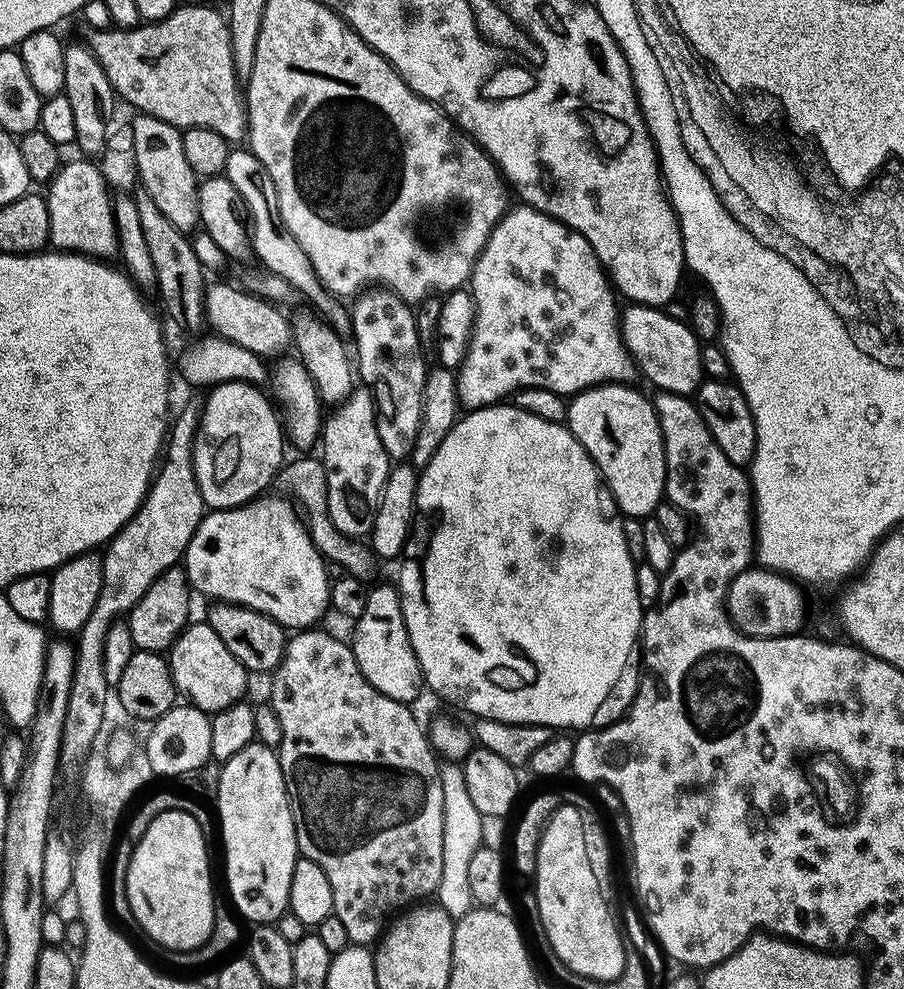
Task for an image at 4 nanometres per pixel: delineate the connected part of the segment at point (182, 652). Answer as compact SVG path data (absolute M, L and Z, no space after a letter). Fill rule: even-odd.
M189 623L188 627L184 629L183 634L172 643L166 659L177 693L179 693L187 703L191 704L193 708L200 708L204 712L215 714L225 712L230 706L241 703L241 701L245 699L244 691L248 688L250 673L244 668L242 662L226 648L225 643L222 642L221 638L218 638L218 634L214 632L208 623Z

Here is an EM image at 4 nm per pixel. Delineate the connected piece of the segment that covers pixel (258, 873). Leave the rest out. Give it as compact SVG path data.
M259 742L247 744L242 750L238 750L238 754L234 754L234 758L223 761L221 768L224 769L221 770L220 781L216 784L215 811L218 813L218 836L221 841L224 839L224 872L228 875L229 892L227 895L245 921L252 920L253 925L275 925L289 911L290 878L294 878L294 866L298 859L296 827L277 749Z

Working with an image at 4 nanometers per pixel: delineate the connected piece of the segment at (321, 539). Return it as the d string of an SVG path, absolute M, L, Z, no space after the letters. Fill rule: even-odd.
M312 454L300 455L302 456L298 457L297 460L289 459L286 466L281 467L280 471L277 472L274 481L275 491L291 500L298 509L314 546L320 551L325 561L338 563L344 568L347 575L365 582L371 581L371 576L376 572L376 564L378 565L376 553L363 539L342 534L342 530L338 530L338 526L334 526L334 522L330 522L330 506L326 502L328 487L326 486L323 459L316 457L315 460L314 457L308 456Z

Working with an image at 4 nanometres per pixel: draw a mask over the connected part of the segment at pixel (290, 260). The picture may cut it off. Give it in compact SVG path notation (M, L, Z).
M236 146L231 149L226 158L223 175L238 190L242 201L243 211L246 213L246 227L248 243L251 253L261 260L267 271L278 274L278 278L286 278L293 291L305 296L312 302L311 307L323 316L333 330L341 334L352 331L352 313L349 305L339 296L332 295L322 286L318 274L312 266L302 246L298 246L298 238L286 230L286 222L282 222L282 210L278 210L278 190L274 190L274 178L270 178L270 170L262 166L262 162L247 147Z

